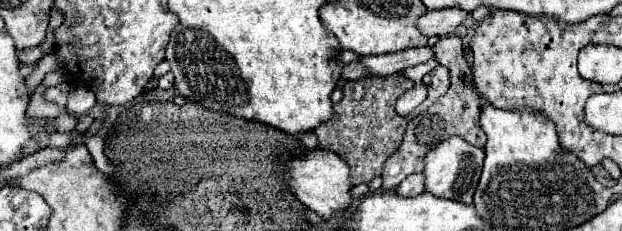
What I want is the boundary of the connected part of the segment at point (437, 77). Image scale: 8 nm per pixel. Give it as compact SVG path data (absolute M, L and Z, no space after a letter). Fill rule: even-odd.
M436 65L428 75L424 75L424 83L426 83L426 87L428 87L428 97L426 97L426 101L424 101L410 117L416 117L416 113L426 111L428 105L436 103L436 101L446 93L446 89L448 89L448 85L450 85L448 69L442 67L442 65Z

